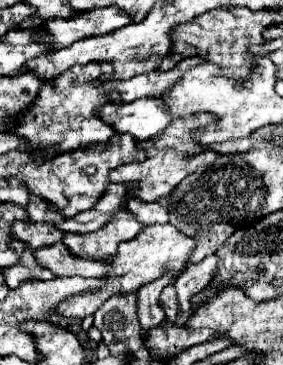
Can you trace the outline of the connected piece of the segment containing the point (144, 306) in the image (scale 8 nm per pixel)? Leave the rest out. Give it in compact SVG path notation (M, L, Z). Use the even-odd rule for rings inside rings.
M163 276L163 280L153 280L151 284L145 284L143 288L137 290L137 294L139 294L139 296L137 296L137 298L139 298L139 302L137 302L139 324L141 324L141 328L143 328L141 338L145 338L145 334L147 334L147 330L149 330L151 326L155 326L157 322L161 322L161 320L165 318L165 312L163 312L163 308L159 306L157 298L159 298L159 294L161 294L161 288L167 286L167 284L171 284L173 280L175 280L173 276Z

